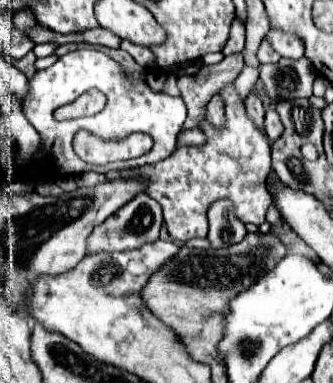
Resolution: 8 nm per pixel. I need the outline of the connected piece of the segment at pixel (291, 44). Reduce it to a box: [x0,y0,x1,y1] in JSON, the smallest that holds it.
[266,30,304,58]

